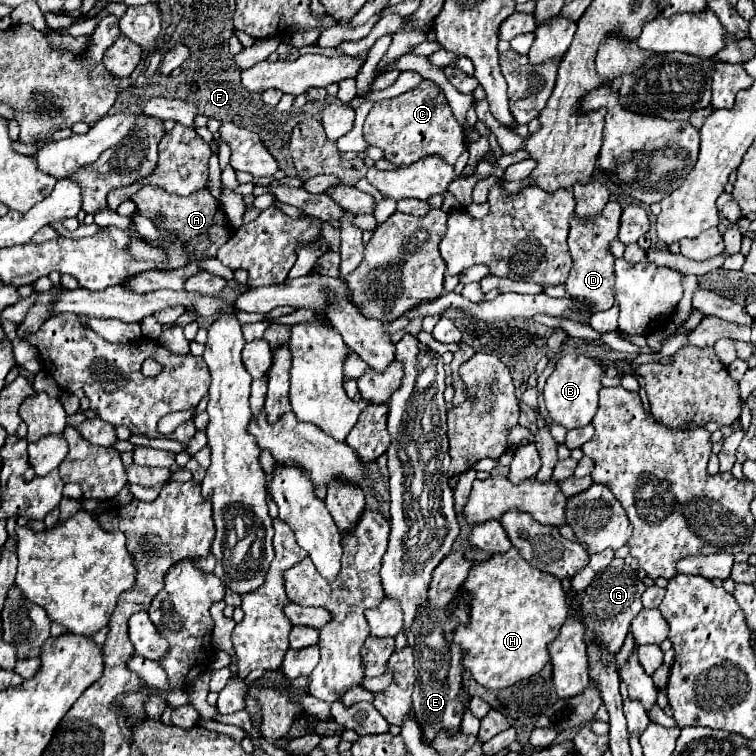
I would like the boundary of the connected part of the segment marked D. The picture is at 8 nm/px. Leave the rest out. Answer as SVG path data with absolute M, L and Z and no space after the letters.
M610 200L602 212L590 220L590 224L582 224L578 216L570 216L570 232L568 232L568 248L572 254L572 270L566 280L566 290L570 296L576 296L580 302L590 306L592 312L602 312L614 306L614 256L608 246L618 238L622 206L616 200Z

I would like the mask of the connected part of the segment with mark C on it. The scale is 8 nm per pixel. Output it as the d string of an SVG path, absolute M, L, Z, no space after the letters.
M422 80L414 90L374 104L370 114L366 116L362 130L364 140L372 146L382 148L386 160L396 166L414 164L414 160L426 158L430 154L440 156L448 164L454 164L466 148L464 128L454 118L440 86L436 86L432 80Z

